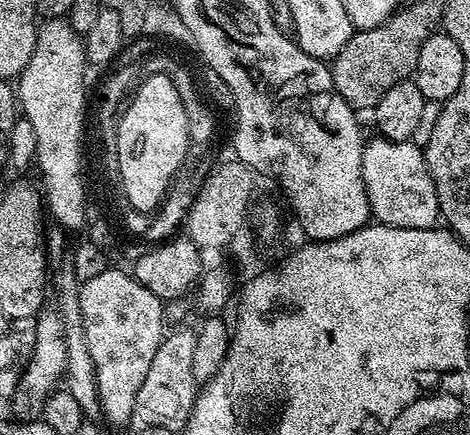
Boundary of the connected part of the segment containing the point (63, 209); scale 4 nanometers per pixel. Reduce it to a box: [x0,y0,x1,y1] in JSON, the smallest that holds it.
[17,19,89,233]

